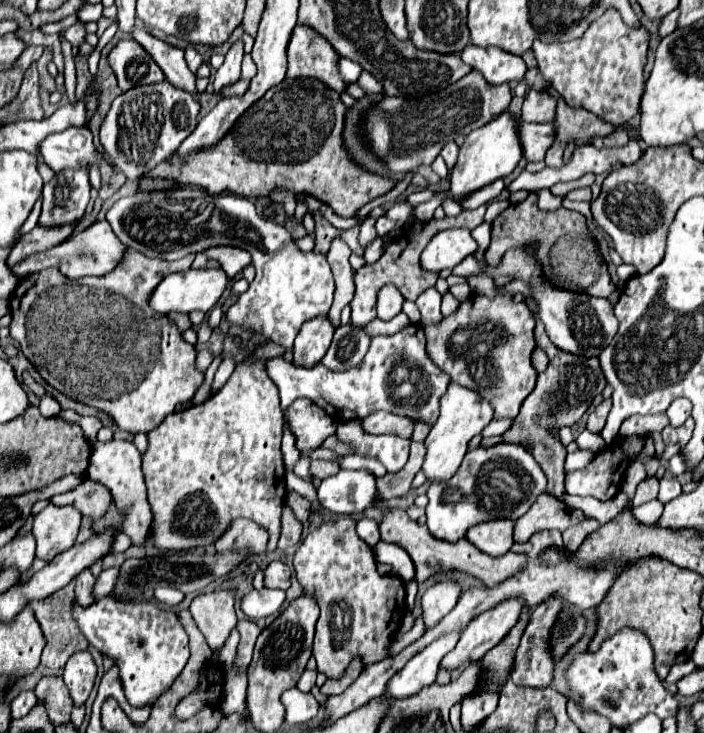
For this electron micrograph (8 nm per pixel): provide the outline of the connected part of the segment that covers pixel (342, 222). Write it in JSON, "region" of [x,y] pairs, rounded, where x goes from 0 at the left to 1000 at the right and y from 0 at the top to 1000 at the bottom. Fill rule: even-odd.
{"region":[[[457,278],[456,284],[453,285],[455,291],[463,297],[464,302],[467,302],[474,310],[486,312],[486,314],[493,314],[496,311],[500,311],[504,307],[511,307],[514,306],[516,300],[510,297],[486,297],[480,293],[477,293],[473,286],[462,280]]]}

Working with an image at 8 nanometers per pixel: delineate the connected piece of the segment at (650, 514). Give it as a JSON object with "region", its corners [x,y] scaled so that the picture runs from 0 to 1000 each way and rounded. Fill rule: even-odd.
{"region":[[[929,681],[908,692],[898,693],[899,704],[916,715],[929,715],[938,707],[943,689]]]}

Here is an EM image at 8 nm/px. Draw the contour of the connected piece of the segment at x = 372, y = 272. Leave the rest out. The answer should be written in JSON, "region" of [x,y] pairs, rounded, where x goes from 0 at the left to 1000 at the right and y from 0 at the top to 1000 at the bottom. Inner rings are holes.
{"region":[[[682,281],[676,286],[662,286],[662,289],[653,289],[648,297],[628,297],[628,300],[608,300],[597,317],[574,317],[568,319],[554,336],[551,341],[545,344],[545,349],[534,357],[534,360],[520,360],[517,366],[511,366],[503,377],[503,385],[506,385],[506,401],[497,412],[497,420],[500,420],[500,442],[503,445],[520,445],[523,439],[528,439],[534,434],[534,401],[540,396],[540,390],[557,385],[560,390],[565,390],[565,396],[571,398],[571,404],[577,409],[591,409],[605,393],[616,390],[619,382],[622,382],[622,371],[605,371],[599,368],[597,363],[597,344],[599,338],[611,330],[611,325],[625,317],[625,314],[634,314],[634,311],[665,311],[665,314],[673,314],[676,308],[682,308],[688,303],[688,289],[690,289],[690,281]]]}

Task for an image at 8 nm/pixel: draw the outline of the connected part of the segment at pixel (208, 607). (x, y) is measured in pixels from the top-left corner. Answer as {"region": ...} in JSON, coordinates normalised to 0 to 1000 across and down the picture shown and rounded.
{"region":[[[318,805],[287,810],[273,821],[270,835],[278,854],[284,857],[295,881],[304,889],[298,909],[313,909],[307,889],[321,879],[321,870],[327,868],[338,849],[332,838],[332,810]]]}

